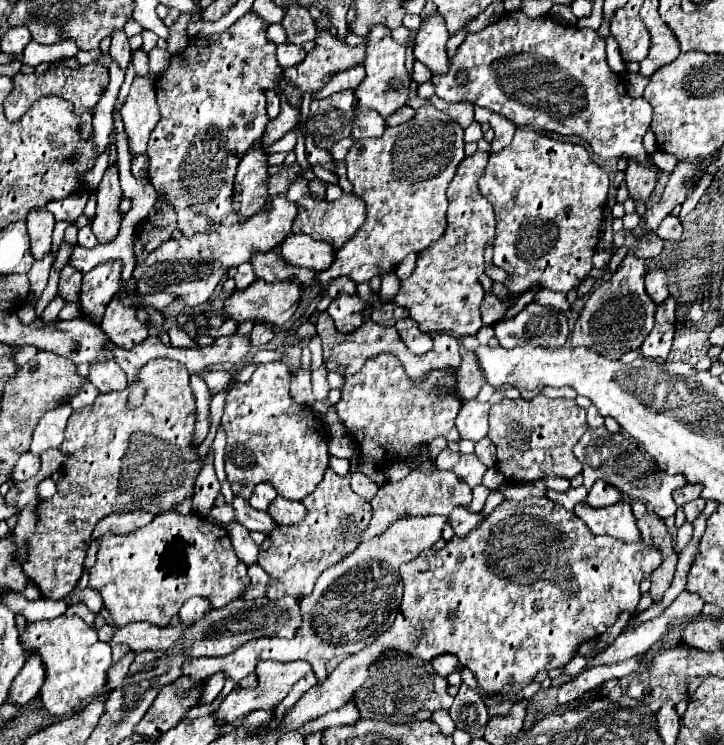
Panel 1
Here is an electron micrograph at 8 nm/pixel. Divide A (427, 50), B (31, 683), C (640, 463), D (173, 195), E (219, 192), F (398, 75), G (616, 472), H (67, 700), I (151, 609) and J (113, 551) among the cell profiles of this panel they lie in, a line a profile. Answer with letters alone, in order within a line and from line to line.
A
B
C G
D E
F
H
I J

